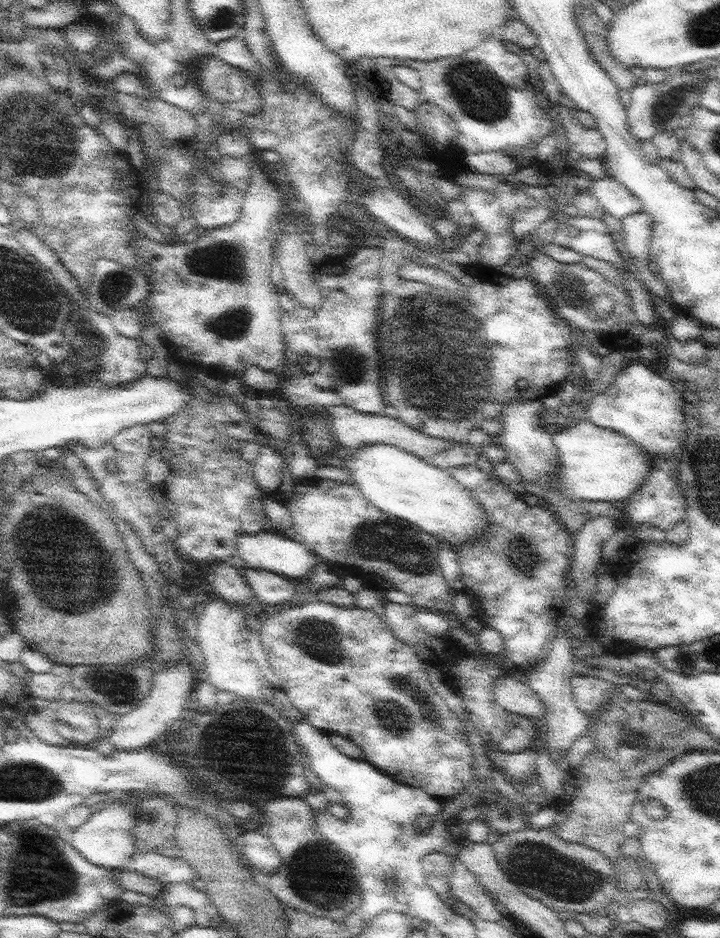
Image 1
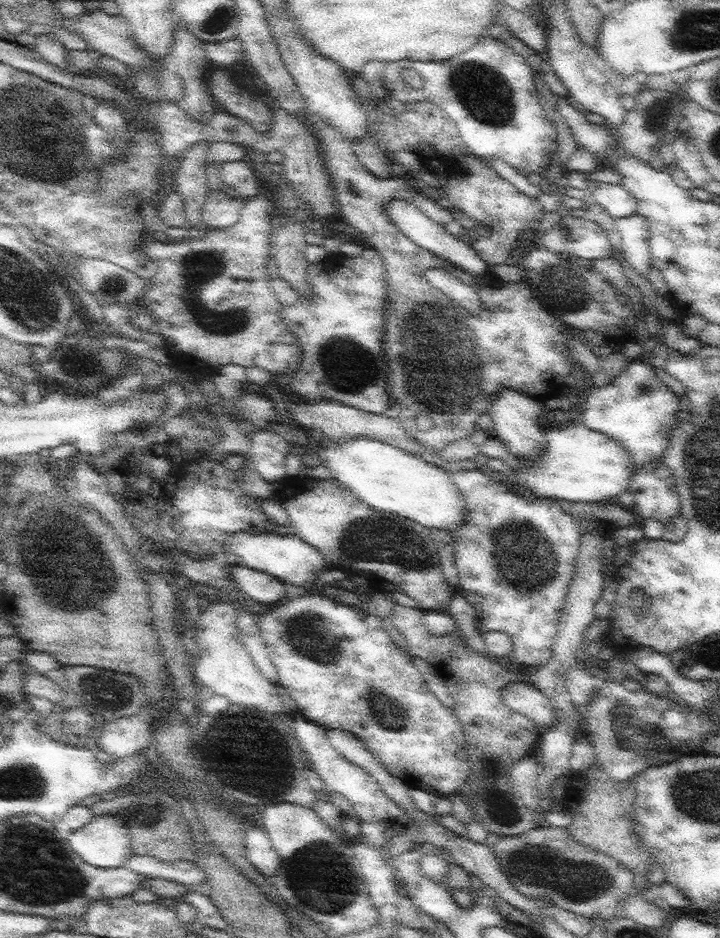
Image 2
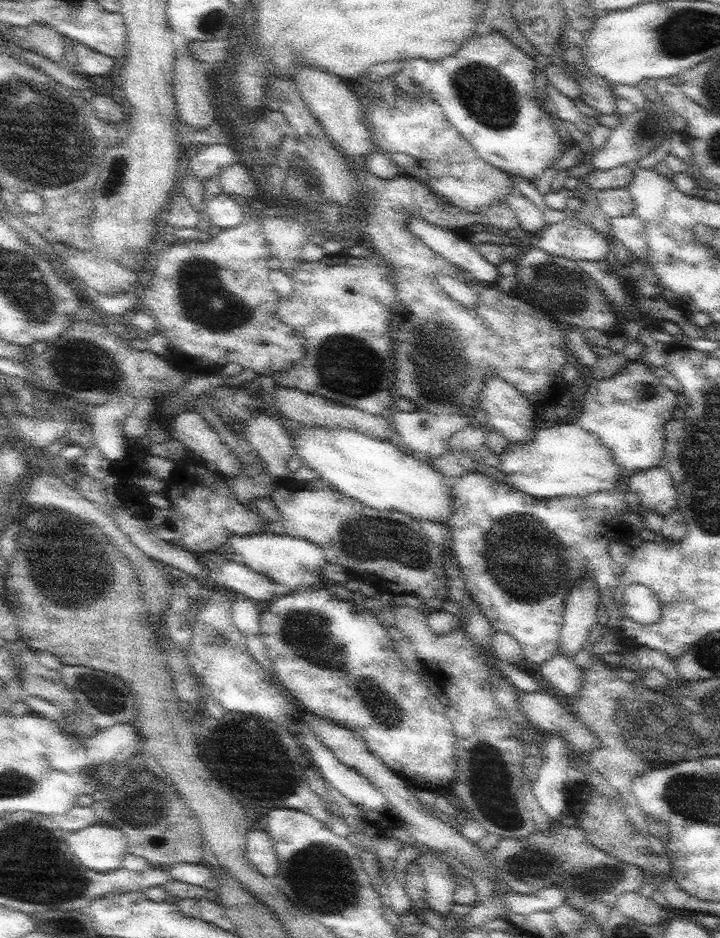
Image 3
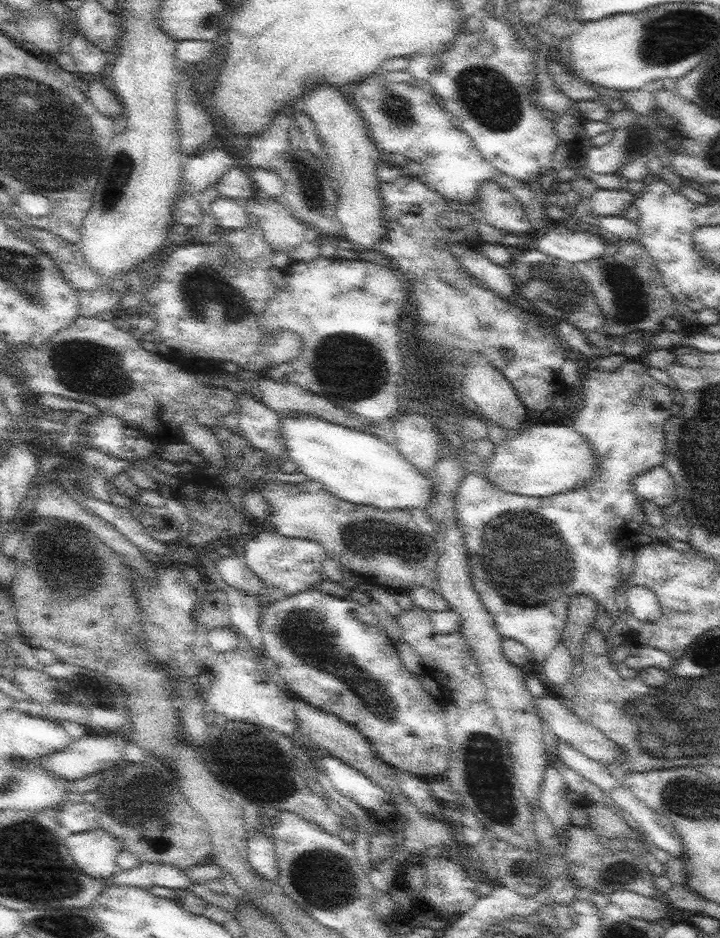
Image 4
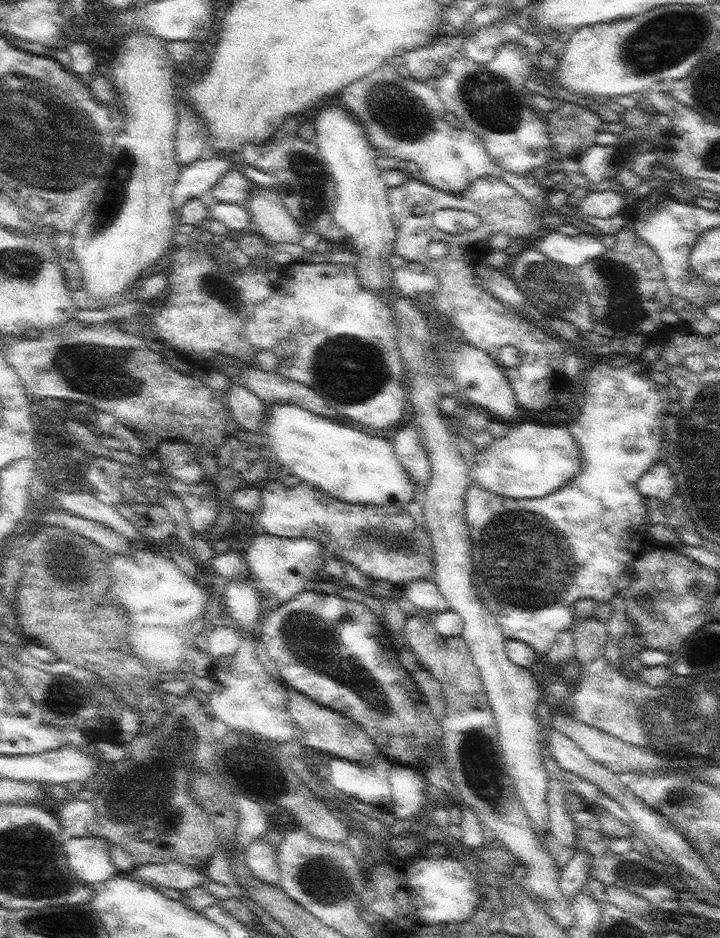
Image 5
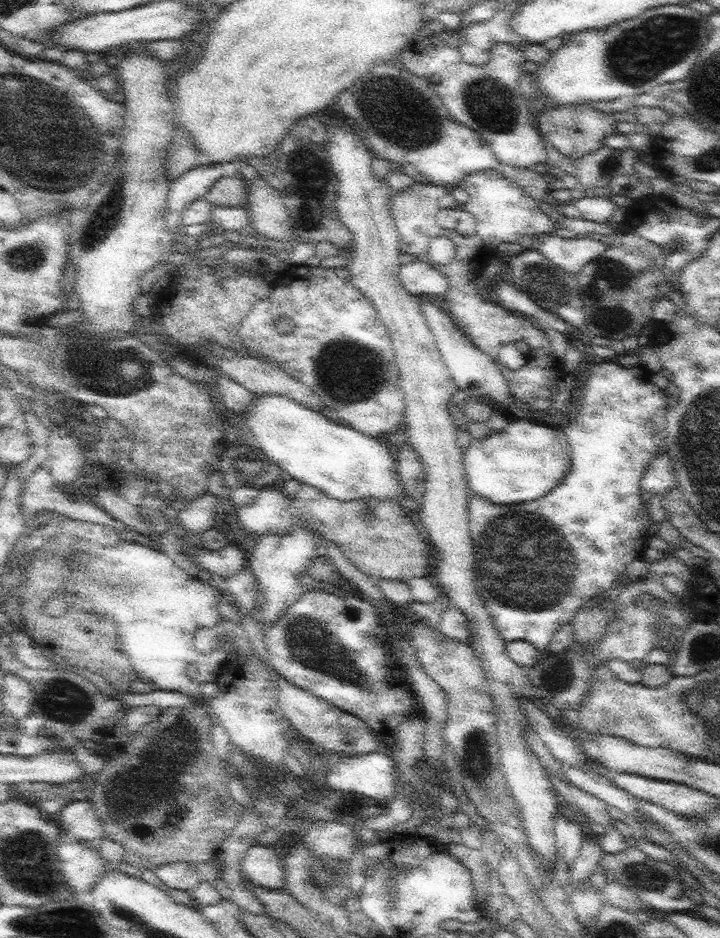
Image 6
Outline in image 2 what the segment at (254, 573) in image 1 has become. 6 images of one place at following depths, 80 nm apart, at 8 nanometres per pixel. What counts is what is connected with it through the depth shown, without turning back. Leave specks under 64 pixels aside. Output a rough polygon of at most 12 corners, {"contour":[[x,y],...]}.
{"contour":[[240,562],[230,565],[235,585],[256,604],[271,607],[286,598],[275,576]]}

